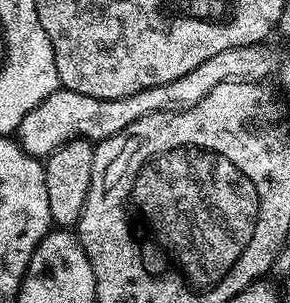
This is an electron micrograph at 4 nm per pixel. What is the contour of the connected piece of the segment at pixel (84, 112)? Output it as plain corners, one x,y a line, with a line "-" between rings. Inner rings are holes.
241,45
228,51
219,51
212,59
204,59
200,67
192,67
188,75
180,75
180,79
172,79
172,83
164,83
160,87
148,87
144,91
136,91
136,95
124,95
120,99
96,99
92,95
80,95
76,91
68,91
59,87
55,93
48,95
18,125
16,140
28,155
45,159
69,141
89,141
97,143
124,131
136,119
144,119
153,113
169,113
181,111
200,103
212,87
225,81
256,81
266,79
270,73
270,53
262,45

